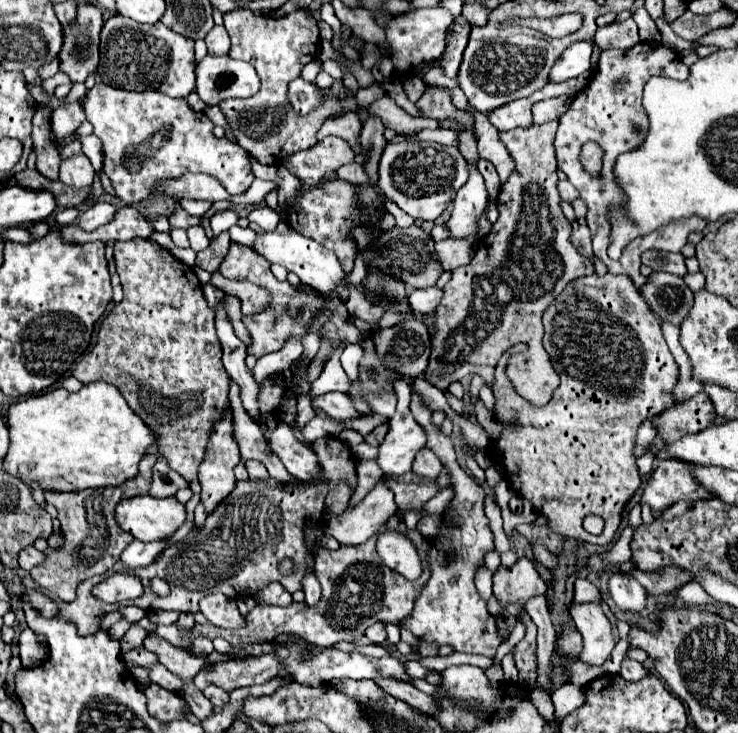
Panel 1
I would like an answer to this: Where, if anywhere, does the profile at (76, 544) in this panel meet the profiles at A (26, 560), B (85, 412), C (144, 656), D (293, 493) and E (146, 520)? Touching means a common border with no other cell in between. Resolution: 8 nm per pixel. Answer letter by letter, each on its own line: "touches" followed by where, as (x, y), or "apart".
A: touches (40, 562)
B: touches (102, 487)
C: apart
D: touches (87, 579)
E: touches (118, 522)

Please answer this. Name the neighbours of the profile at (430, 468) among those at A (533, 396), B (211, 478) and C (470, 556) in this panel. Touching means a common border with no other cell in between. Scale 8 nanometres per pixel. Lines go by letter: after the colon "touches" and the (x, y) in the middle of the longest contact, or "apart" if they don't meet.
A: apart
B: apart
C: touches (436, 455)

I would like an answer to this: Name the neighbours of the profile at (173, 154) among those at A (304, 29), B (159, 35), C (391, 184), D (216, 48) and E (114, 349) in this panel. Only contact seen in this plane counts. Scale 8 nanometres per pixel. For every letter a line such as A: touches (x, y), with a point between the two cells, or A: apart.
A: touches (242, 147)
B: touches (142, 91)
C: apart
D: apart
E: apart

